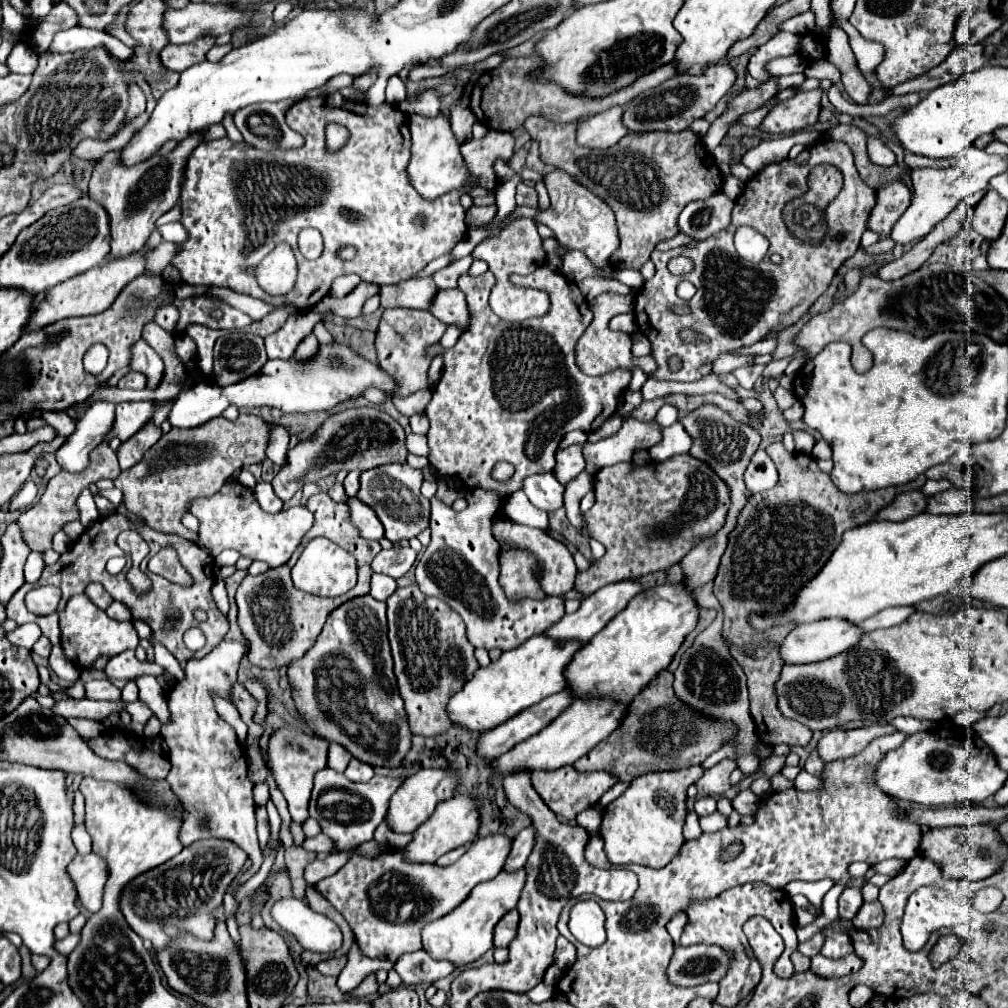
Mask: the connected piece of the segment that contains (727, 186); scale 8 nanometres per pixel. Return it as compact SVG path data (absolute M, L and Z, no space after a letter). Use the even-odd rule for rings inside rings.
M729 174L725 178L725 182L723 182L723 194L727 194L731 200L735 200L741 190L743 190L743 182L739 178L735 178L735 176Z

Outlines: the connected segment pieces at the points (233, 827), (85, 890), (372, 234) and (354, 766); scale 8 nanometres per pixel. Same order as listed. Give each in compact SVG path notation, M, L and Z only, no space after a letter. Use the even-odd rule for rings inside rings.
M223 640L203 660L187 662L187 678L177 682L167 698L171 722L161 728L161 736L169 746L169 760L173 766L167 782L187 812L179 838L183 846L189 846L201 838L227 838L241 846L251 856L251 866L241 874L239 884L245 884L251 876L255 876L263 862L255 832L253 782L247 776L247 758L237 742L237 734L217 714L209 692L217 690L223 698L227 698L231 684L237 682L237 668L243 652L245 646L241 642Z
M95 852L77 854L69 864L69 874L77 886L77 896L89 912L97 912L103 904L103 888L107 882L107 864Z
M337 92L337 94L333 94L333 96L329 96L329 98L323 98L323 100L299 100L297 104L293 104L293 106L287 110L285 121L291 130L295 130L297 134L303 136L303 140L305 140L303 148L293 148L293 150L287 150L287 152L263 152L263 150L259 150L259 148L251 148L251 144L247 144L247 142L231 142L231 140L225 136L225 138L217 138L217 140L207 140L207 142L199 144L199 146L191 152L191 156L187 158L187 168L185 168L185 184L183 184L183 188L181 188L181 224L187 228L189 240L187 240L185 244L181 244L181 252L173 258L173 264L175 264L175 266L179 268L179 272L181 272L181 280L187 282L187 284L227 286L227 288L231 288L231 290L235 290L235 292L251 294L251 296L257 296L257 298L261 298L261 300L265 300L265 302L271 302L271 294L267 294L267 292L263 292L263 288L259 288L253 270L255 270L255 266L259 264L259 260L263 260L263 256L267 256L267 252L271 252L271 248L275 248L275 244L281 244L281 242L289 244L289 246L293 248L293 252L295 252L295 258L297 258L297 270L299 270L299 272L297 272L297 282L295 282L295 286L291 288L291 292L287 292L287 296L277 296L277 302L291 302L293 308L289 308L289 310L279 308L279 310L275 310L273 314L265 316L263 320L259 320L259 322L255 322L255 324L250 324L246 327L247 332L259 334L259 336L263 336L263 338L269 336L269 334L273 334L273 332L277 332L277 330L283 326L283 322L287 320L287 316L289 316L291 312L301 312L301 310L307 310L307 308L315 306L315 304L327 294L327 288L333 284L333 280L335 280L337 276L355 272L355 274L359 274L365 282L373 282L373 284L377 284L377 286L383 286L383 284L399 284L401 280L409 280L413 274L417 274L419 270L423 270L433 258L443 256L443 254L449 254L449 252L455 248L455 244L463 238L465 208L461 206L461 196L467 194L471 188L493 190L493 188L497 186L497 176L495 176L495 170L493 170L495 162L497 162L497 160L509 162L509 160L513 158L513 154L515 154L515 150L513 150L513 148L515 148L515 136L509 134L509 132L495 132L495 130L489 130L487 136L483 136L481 140L463 142L463 144L461 144L461 154L463 154L465 166L467 166L467 170L469 170L469 176L467 176L465 186L459 188L459 190L453 190L453 192L449 192L449 194L445 194L445 196L441 196L441 198L437 198L435 202L427 202L427 200L423 200L423 198L413 190L413 186L411 186L409 180L407 180L405 168L407 168L407 162L409 162L411 138L409 138L409 132L407 132L407 140L405 140L403 134L401 134L401 124L407 122L407 116L399 110L399 106L387 104L387 102L381 104L381 106L367 106L367 104L365 104L365 112L363 112L363 108L361 108L361 114L359 114L345 98ZM329 122L337 122L337 124L341 124L341 126L345 126L345 128L349 130L349 142L347 142L341 150L337 150L337 152L329 152L329 150L325 148L325 126L327 126ZM303 228L317 228L317 230L321 232L321 236L323 236L323 254L321 254L317 260L307 260L307 258L303 258L301 252L299 252L299 248L297 248L297 234L299 234ZM341 244L351 244L351 246L357 248L355 260L351 260L351 262L337 260L337 254L335 254L335 252L337 252L337 248L339 248Z
M351 758L347 770L345 770L345 776L351 780L351 782L367 782L373 778L373 768L361 760L355 760Z

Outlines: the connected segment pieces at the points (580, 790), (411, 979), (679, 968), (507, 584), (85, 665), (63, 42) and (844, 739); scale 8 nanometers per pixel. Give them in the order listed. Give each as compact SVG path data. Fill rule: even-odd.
M563 766L557 770L535 770L533 788L539 792L543 802L559 816L573 820L579 812L595 806L599 798L615 784L615 776L607 772L577 772L573 766Z
M419 950L413 954L401 956L401 960L395 964L395 970L405 984L413 986L413 984L423 984L423 982L431 984L439 978L445 978L453 974L457 966L449 960L433 960L427 952Z
M675 944L667 978L677 986L699 986L705 982L717 982L729 968L729 956L709 944L681 946Z
M501 552L499 558L501 572L499 572L499 584L507 592L509 598L537 598L541 600L545 592L537 584L533 576L533 558L525 552Z
M85 594L73 596L63 612L59 612L59 624L61 624L61 644L71 662L75 662L79 668L89 670L91 664L101 654L121 654L123 650L135 650L139 646L137 630L131 622L115 622L111 620L103 610L95 608L91 600Z
M81 26L55 34L55 40L51 42L51 46L47 50L51 54L59 54L59 52L65 54L65 52L75 52L75 50L83 50L83 48L97 48L97 46L111 48L111 52L115 52L117 58L131 56L131 48L127 48L121 40L117 40L109 34L101 34L97 30L91 30L91 28L81 28Z
M873 724L855 730L831 730L823 734L817 744L817 752L823 762L833 762L841 758L849 758L859 754L863 748L869 746L871 740L883 734L891 734L893 728L889 724Z

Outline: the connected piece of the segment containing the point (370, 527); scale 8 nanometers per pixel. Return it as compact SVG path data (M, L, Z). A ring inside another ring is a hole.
M349 498L349 508L351 508L351 522L359 528L361 536L367 540L381 540L385 530L383 524L379 522L377 514L363 504L359 498Z

